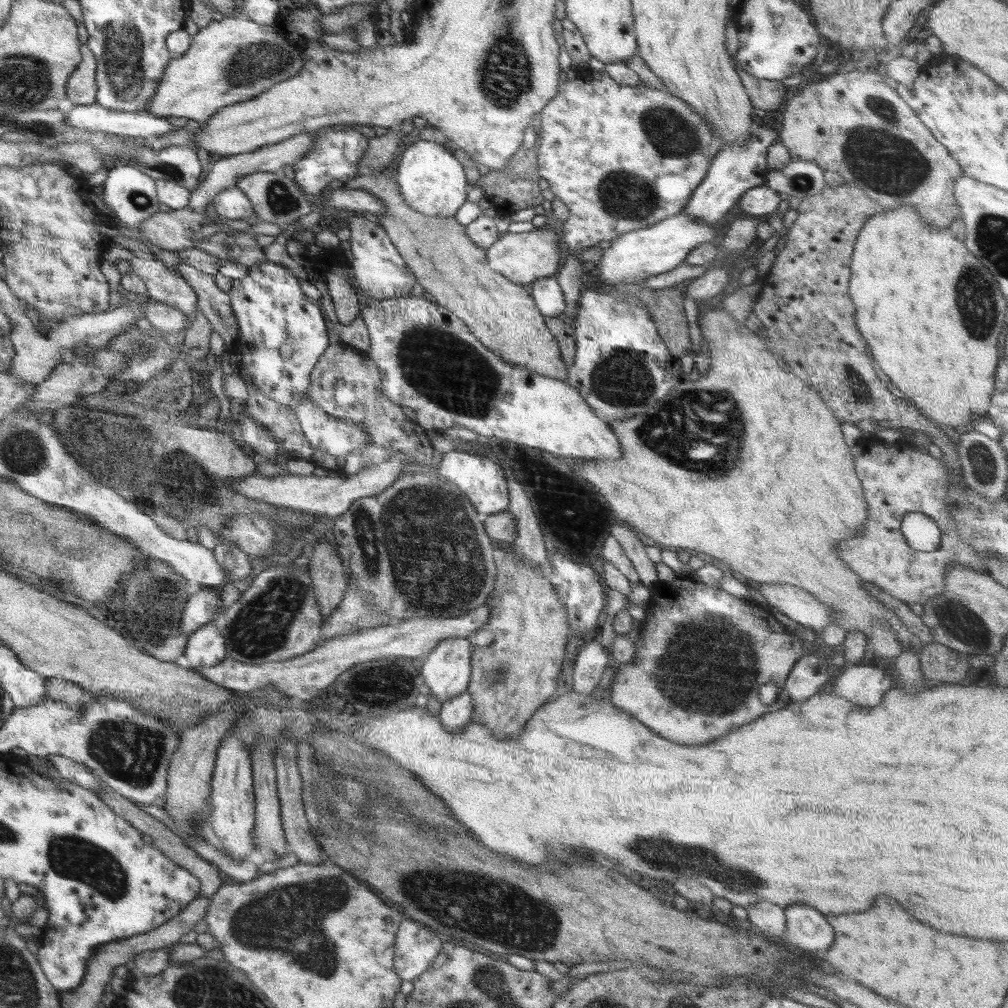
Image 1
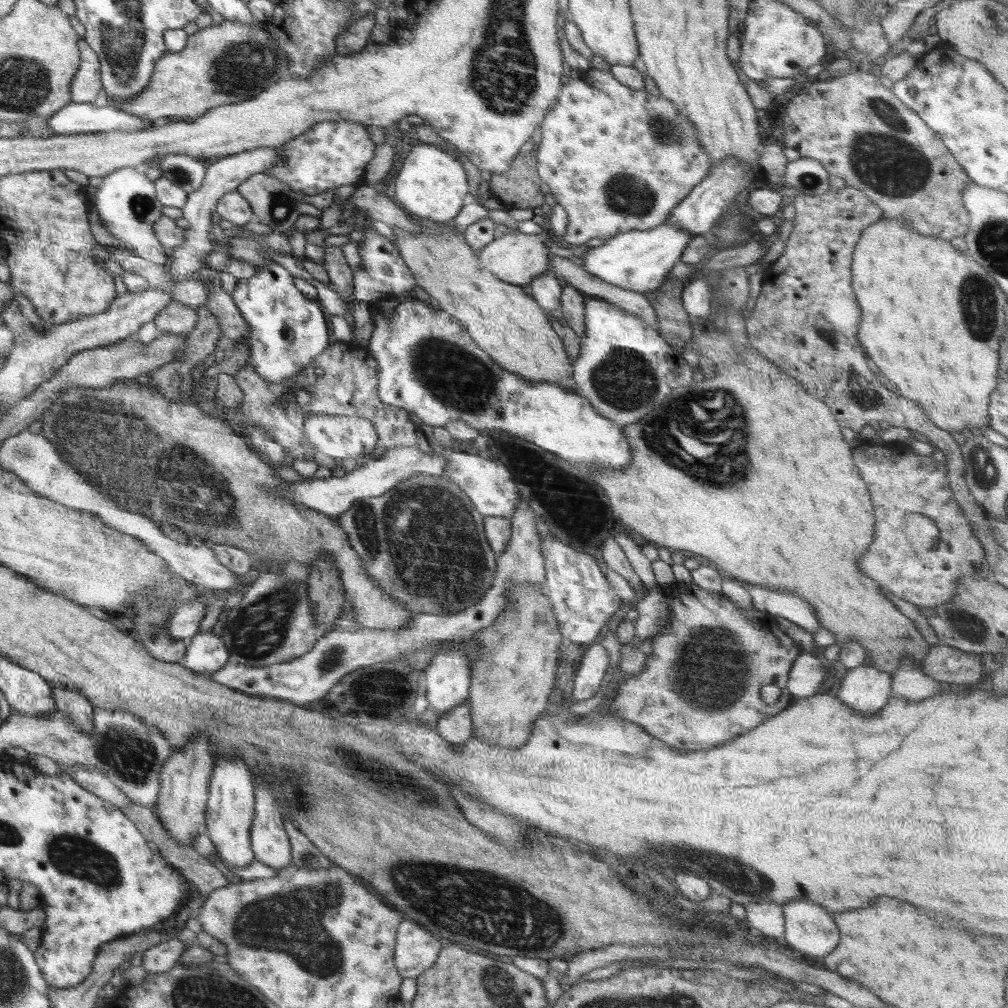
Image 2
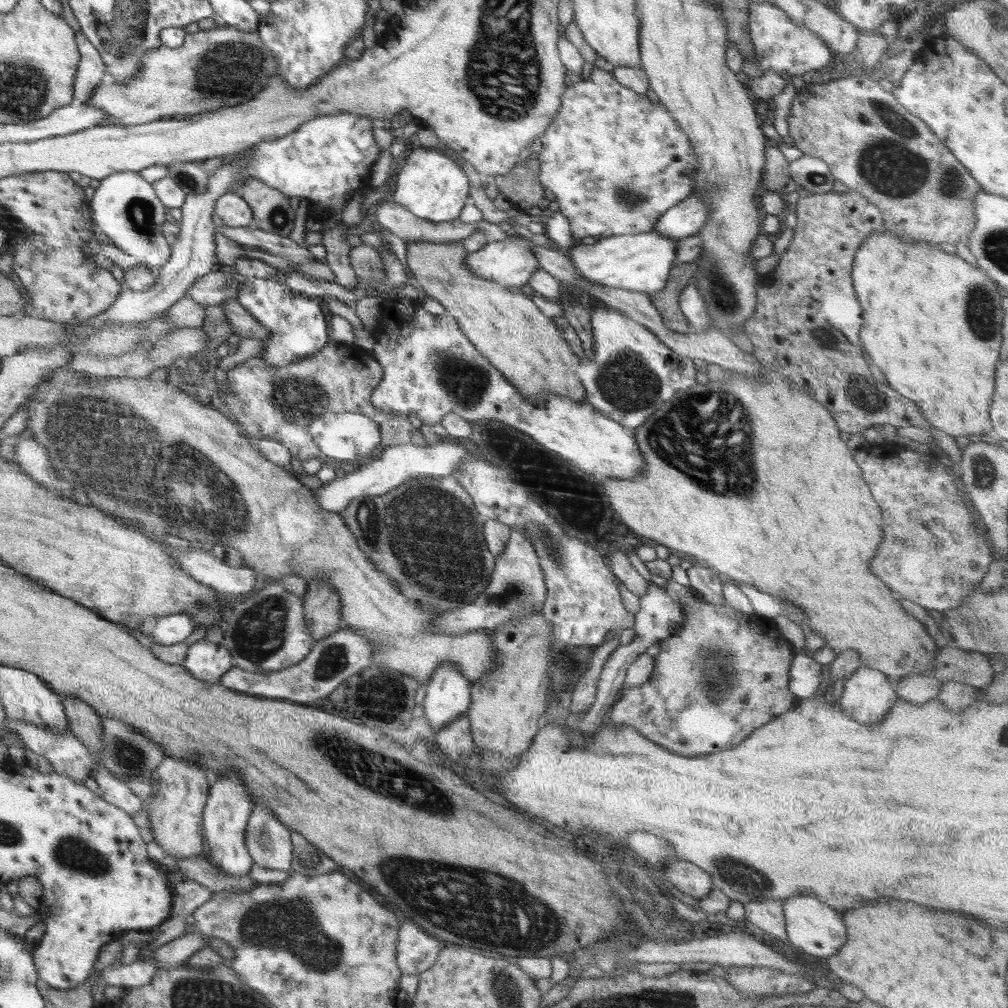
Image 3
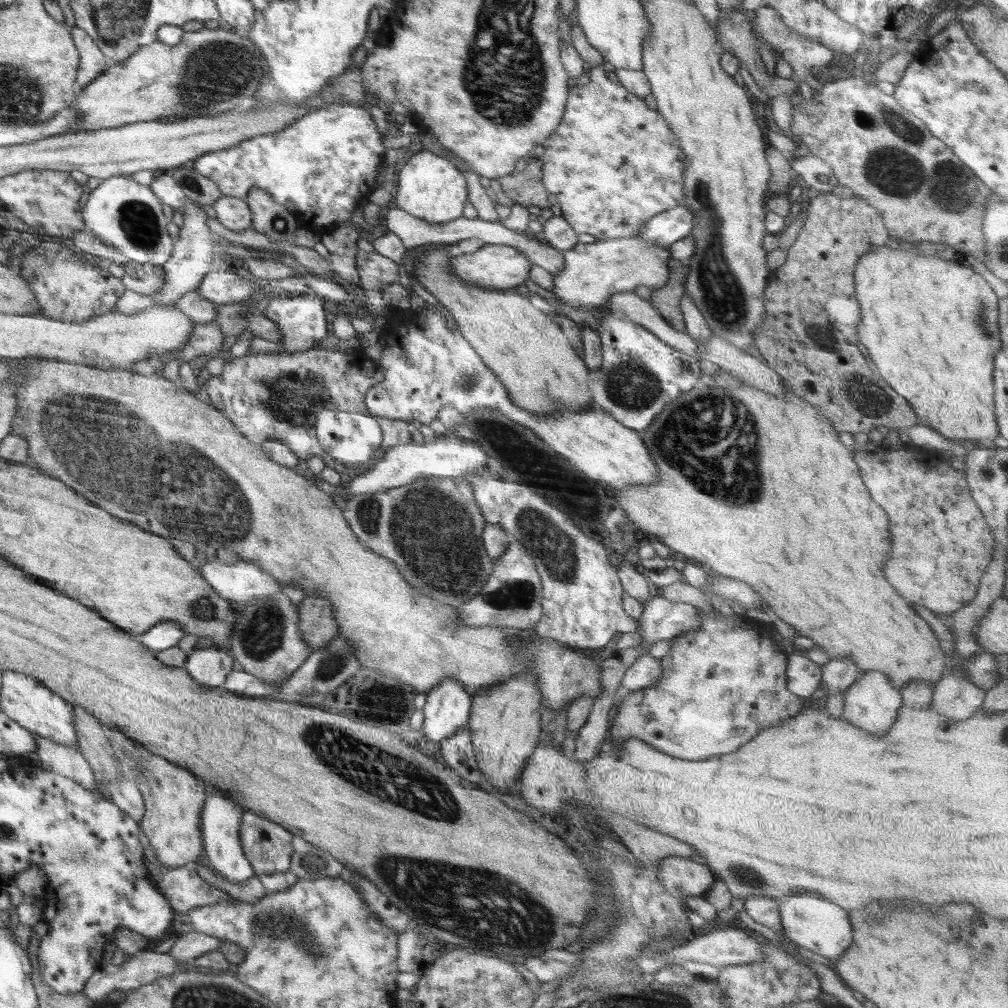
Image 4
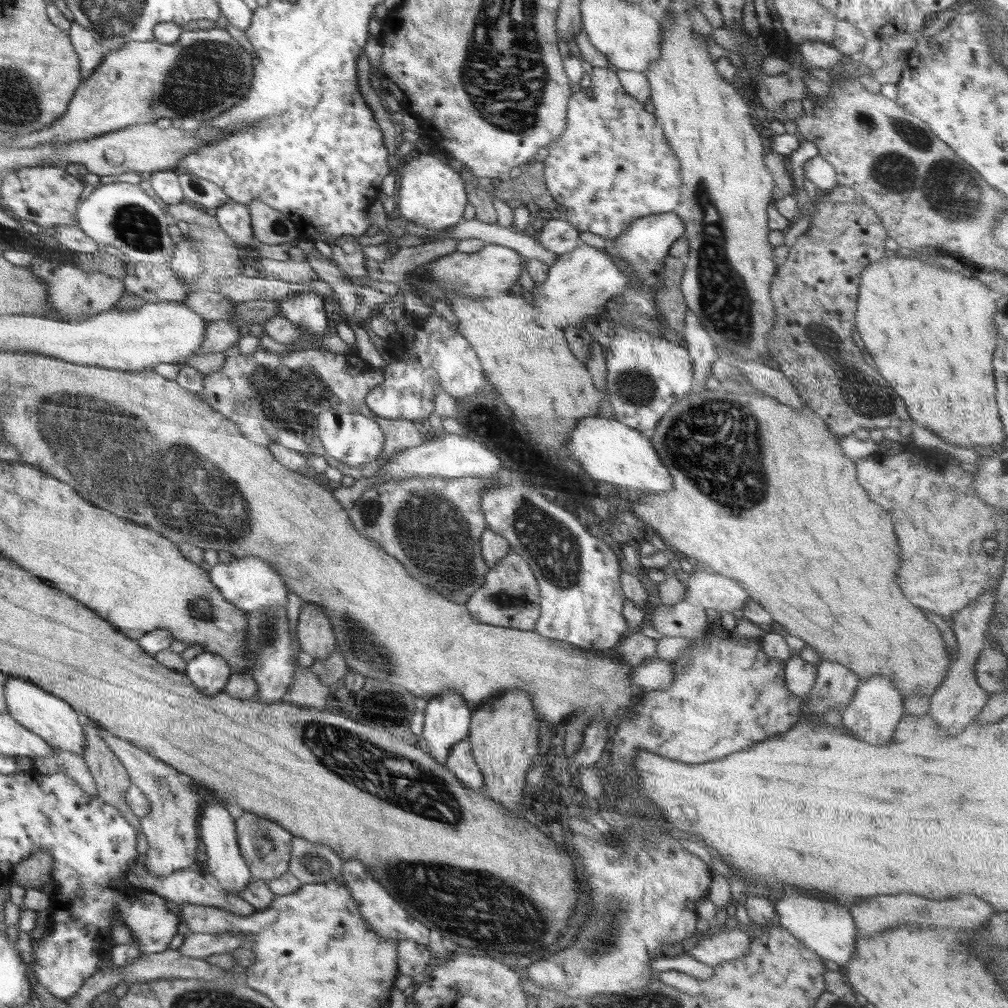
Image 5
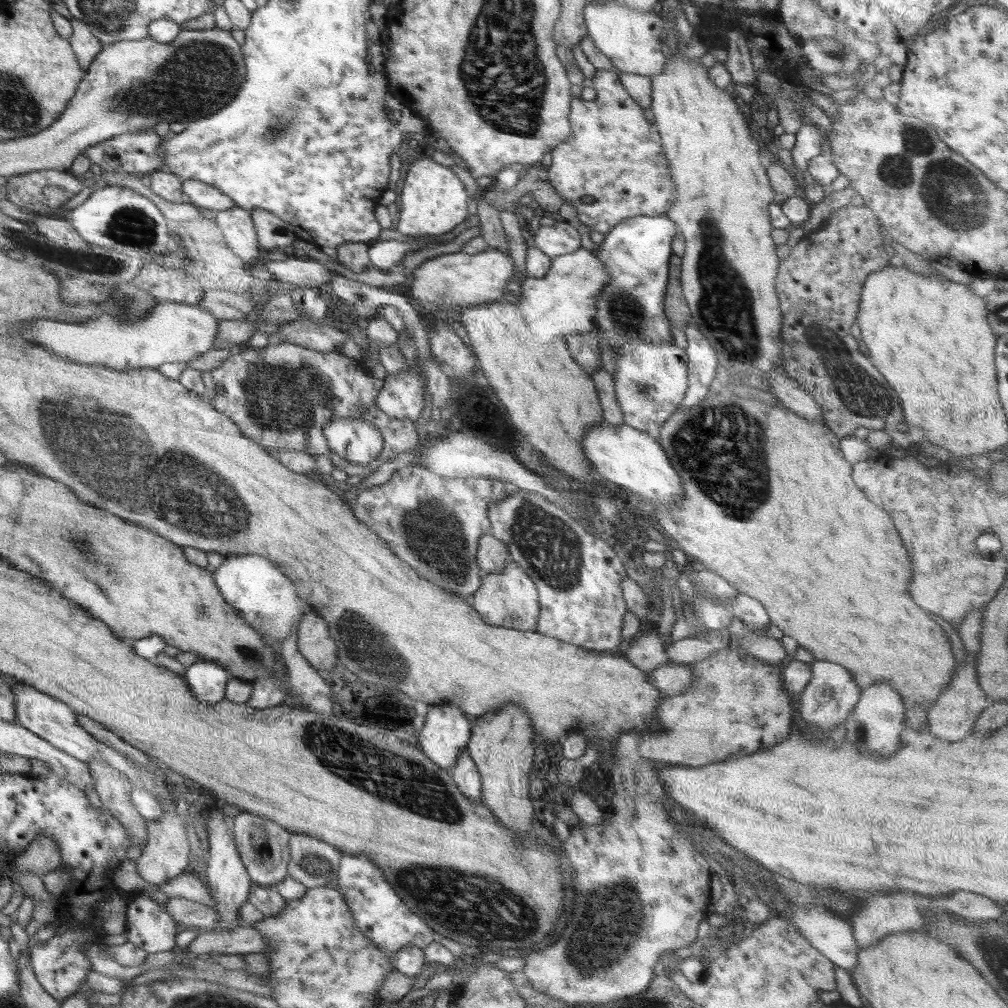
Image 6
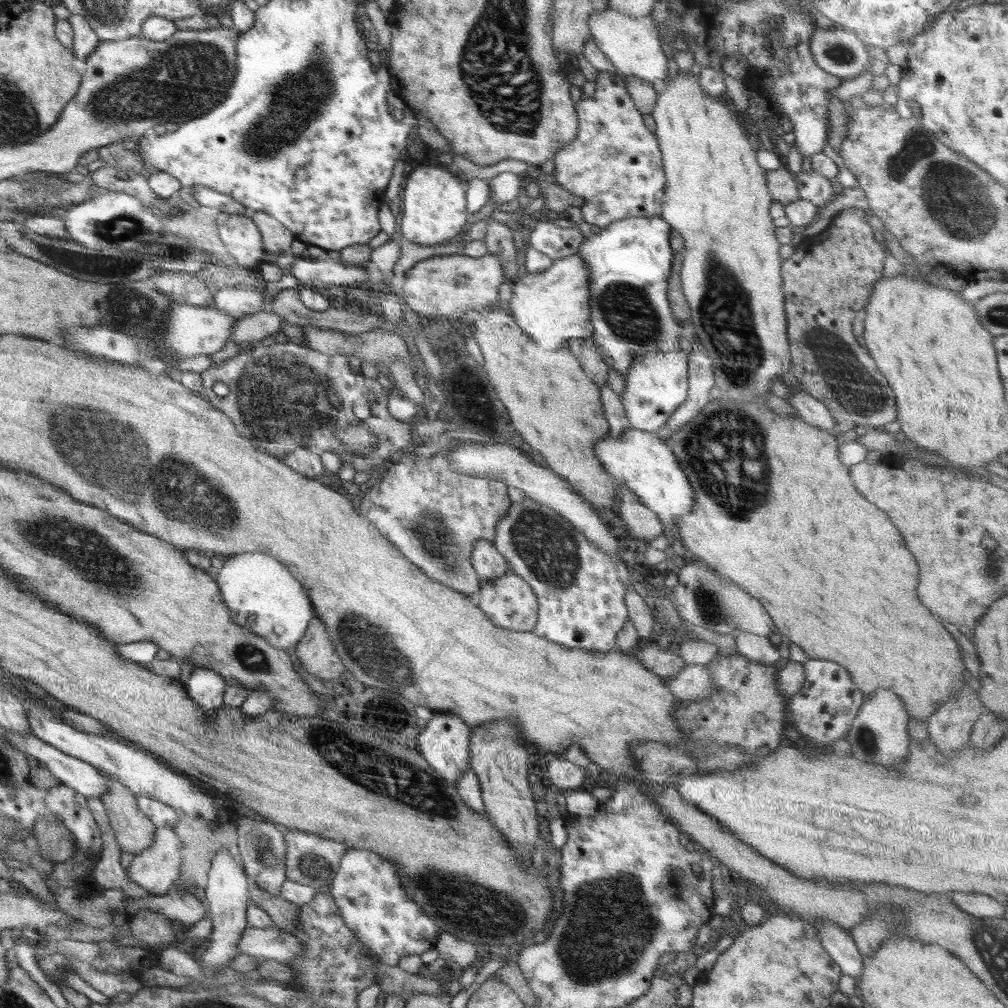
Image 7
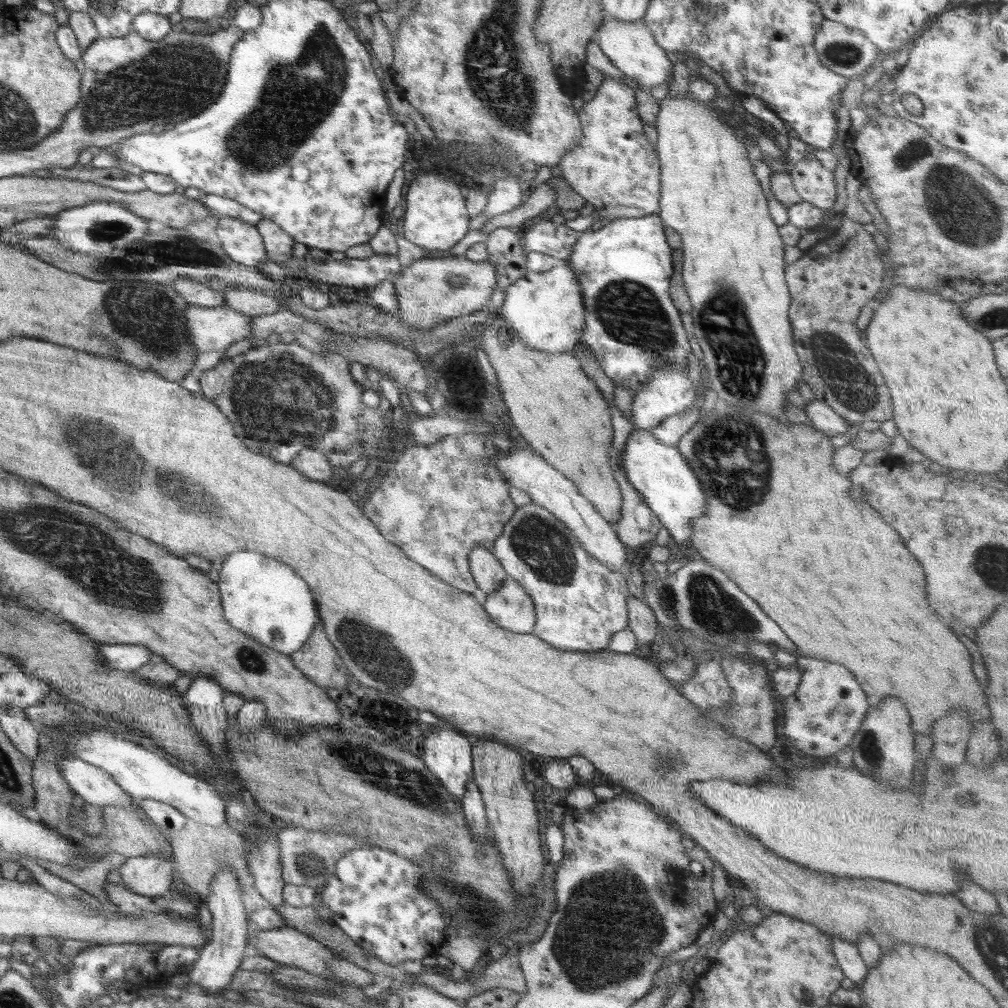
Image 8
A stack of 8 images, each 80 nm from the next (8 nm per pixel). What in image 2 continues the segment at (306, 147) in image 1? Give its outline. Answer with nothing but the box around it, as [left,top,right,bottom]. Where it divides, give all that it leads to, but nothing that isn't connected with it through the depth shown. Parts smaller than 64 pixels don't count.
[165,147,277,283]

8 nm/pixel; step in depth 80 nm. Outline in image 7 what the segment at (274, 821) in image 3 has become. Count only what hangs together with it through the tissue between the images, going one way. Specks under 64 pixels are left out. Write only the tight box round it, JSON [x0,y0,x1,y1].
[234,817,287,896]

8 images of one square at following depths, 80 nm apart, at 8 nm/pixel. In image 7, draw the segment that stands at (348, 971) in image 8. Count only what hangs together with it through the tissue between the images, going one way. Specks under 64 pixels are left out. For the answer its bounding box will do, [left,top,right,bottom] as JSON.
[237,925,304,964]

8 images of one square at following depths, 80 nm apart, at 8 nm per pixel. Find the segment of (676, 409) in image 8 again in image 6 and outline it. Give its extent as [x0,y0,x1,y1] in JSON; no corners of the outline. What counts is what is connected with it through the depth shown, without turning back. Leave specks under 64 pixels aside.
[613,343,688,433]

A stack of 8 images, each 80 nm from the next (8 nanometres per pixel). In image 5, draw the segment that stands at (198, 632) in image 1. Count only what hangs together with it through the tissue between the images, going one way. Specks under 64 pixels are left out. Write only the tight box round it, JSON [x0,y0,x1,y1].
[184,651,232,695]

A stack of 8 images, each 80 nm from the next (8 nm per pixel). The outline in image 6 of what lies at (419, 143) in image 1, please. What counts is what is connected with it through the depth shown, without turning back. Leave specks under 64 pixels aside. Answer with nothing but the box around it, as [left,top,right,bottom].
[394,159,469,236]

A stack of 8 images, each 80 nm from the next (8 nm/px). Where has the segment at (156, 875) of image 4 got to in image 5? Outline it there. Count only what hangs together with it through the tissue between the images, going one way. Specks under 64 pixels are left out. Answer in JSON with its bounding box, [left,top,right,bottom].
[130,854,255,916]

